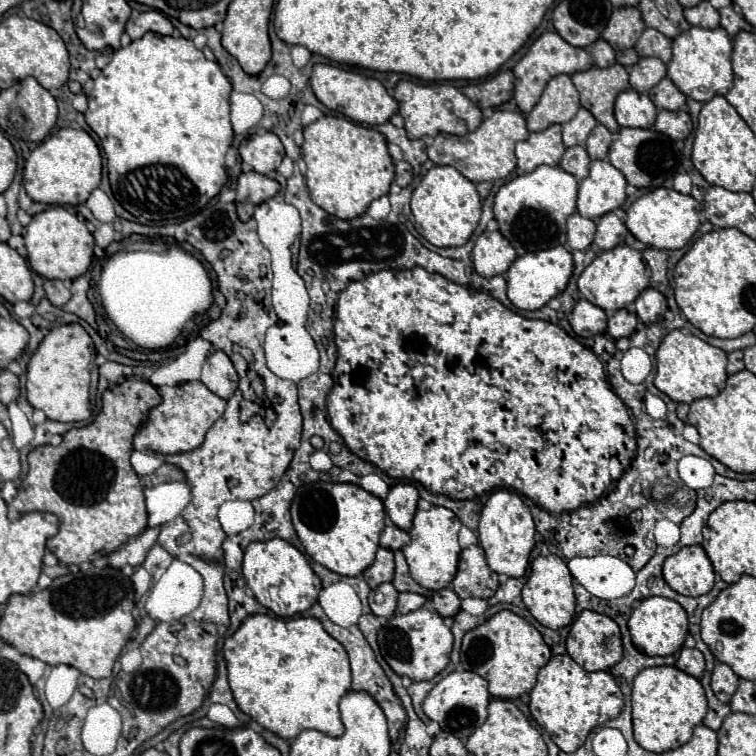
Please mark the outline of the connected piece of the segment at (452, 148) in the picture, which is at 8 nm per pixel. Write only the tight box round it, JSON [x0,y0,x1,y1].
[427,109,529,183]

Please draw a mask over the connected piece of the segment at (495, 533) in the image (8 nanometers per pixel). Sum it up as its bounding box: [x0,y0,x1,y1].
[479,491,535,577]

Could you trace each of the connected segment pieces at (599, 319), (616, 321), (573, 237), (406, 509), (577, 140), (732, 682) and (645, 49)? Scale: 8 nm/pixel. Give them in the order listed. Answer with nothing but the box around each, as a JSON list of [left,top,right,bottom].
[[571,299,607,337],[607,309,637,339],[567,213,595,251],[383,483,419,531],[563,107,597,147],[711,663,739,703],[635,29,671,63]]

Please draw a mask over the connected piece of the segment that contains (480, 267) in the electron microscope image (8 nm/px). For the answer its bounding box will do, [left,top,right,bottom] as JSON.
[473,231,515,277]

